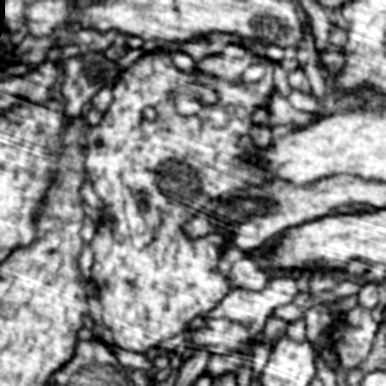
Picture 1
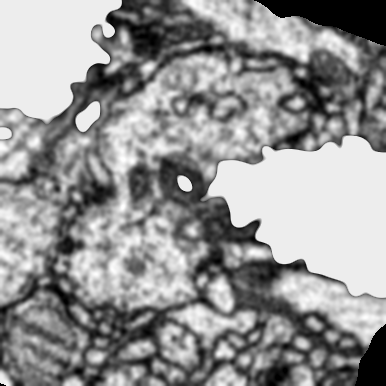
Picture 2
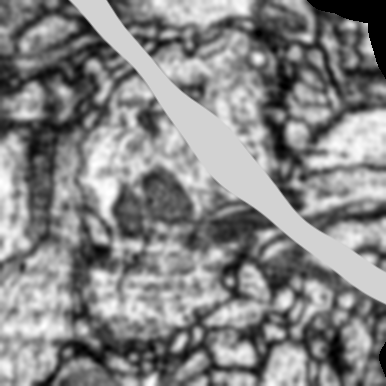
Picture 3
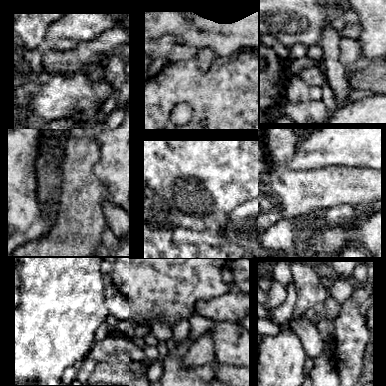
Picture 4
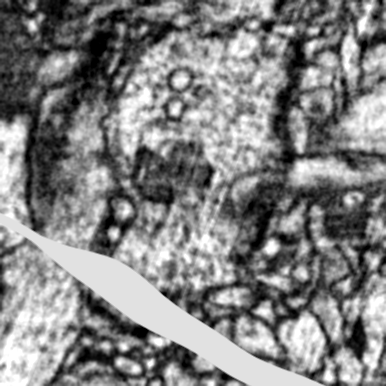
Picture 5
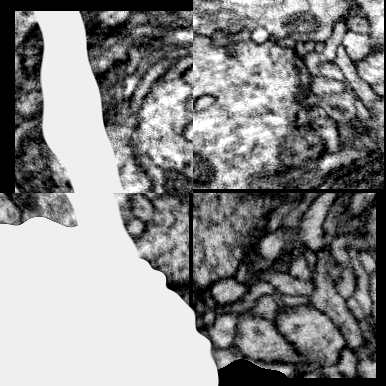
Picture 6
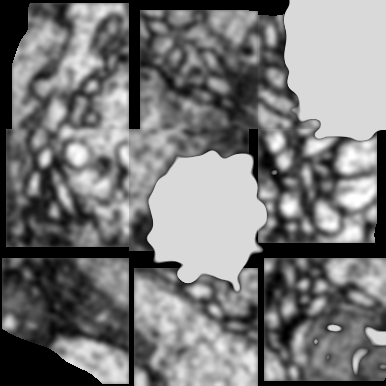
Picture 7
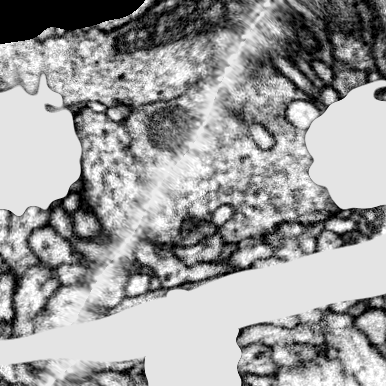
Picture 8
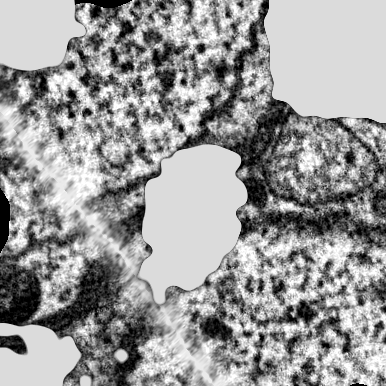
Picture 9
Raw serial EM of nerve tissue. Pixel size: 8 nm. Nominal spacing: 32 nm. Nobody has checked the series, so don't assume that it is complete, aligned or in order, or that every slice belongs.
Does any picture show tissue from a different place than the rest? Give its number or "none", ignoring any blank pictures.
9

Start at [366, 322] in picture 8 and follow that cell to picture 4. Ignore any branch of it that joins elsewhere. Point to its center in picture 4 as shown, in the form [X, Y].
[350, 50]

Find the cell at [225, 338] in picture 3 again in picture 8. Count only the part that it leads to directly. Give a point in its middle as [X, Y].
[37, 283]

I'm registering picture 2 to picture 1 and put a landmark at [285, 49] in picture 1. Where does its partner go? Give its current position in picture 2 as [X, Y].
[333, 92]

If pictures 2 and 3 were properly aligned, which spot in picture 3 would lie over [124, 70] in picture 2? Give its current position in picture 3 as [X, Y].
[75, 114]

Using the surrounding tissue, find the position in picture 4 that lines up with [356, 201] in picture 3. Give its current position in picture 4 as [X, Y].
[337, 204]

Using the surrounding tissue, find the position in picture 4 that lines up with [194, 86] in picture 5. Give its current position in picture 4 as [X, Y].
[196, 119]

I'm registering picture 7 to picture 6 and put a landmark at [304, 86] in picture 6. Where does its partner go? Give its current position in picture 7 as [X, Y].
[160, 82]

